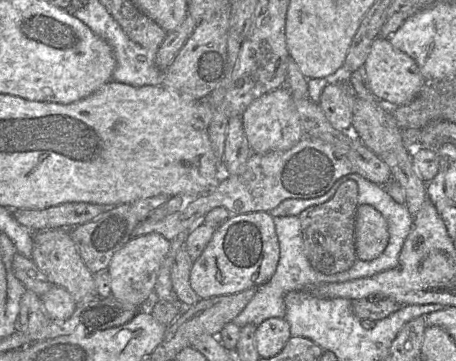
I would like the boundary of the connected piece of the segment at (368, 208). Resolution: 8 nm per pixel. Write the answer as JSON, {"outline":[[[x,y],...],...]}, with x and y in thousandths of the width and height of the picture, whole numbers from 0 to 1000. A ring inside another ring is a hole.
{"outline":[[[789,568],[781,582],[779,687],[794,723],[829,715],[853,673],[851,620],[840,596],[814,568]]]}

